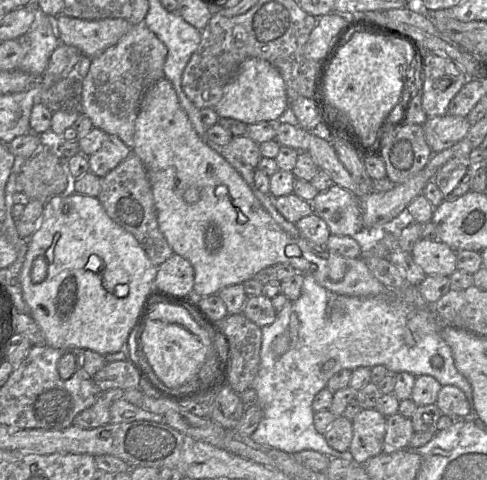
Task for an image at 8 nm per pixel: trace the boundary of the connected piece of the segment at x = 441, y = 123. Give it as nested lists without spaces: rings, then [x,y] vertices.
[[[446,114],[429,117],[423,129],[432,152],[438,153],[462,140],[471,126],[467,117]]]

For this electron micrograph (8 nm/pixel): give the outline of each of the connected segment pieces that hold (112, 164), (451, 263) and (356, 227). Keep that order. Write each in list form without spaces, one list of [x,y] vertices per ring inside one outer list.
[[[105,135],[101,148],[88,156],[89,169],[100,178],[105,177],[132,152],[119,137]]]
[[[421,238],[415,243],[411,255],[426,276],[450,276],[456,270],[456,252],[443,242]]]
[[[331,185],[327,190],[319,192],[310,201],[313,213],[322,218],[332,235],[354,236],[364,228],[360,199],[349,190],[337,185]]]

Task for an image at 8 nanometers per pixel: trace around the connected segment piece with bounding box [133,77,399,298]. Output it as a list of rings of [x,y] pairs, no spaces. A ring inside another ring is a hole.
[[[165,77],[155,82],[143,95],[135,120],[133,152],[140,158],[147,171],[152,187],[160,231],[163,233],[173,252],[187,259],[194,268],[193,294],[198,298],[217,295],[221,289],[227,286],[243,284],[245,281],[253,279],[260,270],[282,263],[291,265],[297,270],[297,273],[301,273],[304,276],[312,276],[318,284],[327,290],[340,295],[356,297],[395,297],[397,292],[399,292],[392,291],[379,282],[369,271],[364,258],[346,258],[337,253],[331,252],[325,245],[315,245],[301,236],[293,238],[283,231],[262,206],[259,200],[254,196],[251,188],[243,177],[219,153],[206,145],[198,136],[188,118],[188,115],[180,104],[172,83]]]

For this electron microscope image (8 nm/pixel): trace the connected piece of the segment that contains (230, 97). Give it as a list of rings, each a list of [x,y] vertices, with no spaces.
[[[248,58],[238,67],[214,109],[219,118],[233,118],[250,125],[278,120],[289,105],[285,82],[279,70],[266,60]]]

